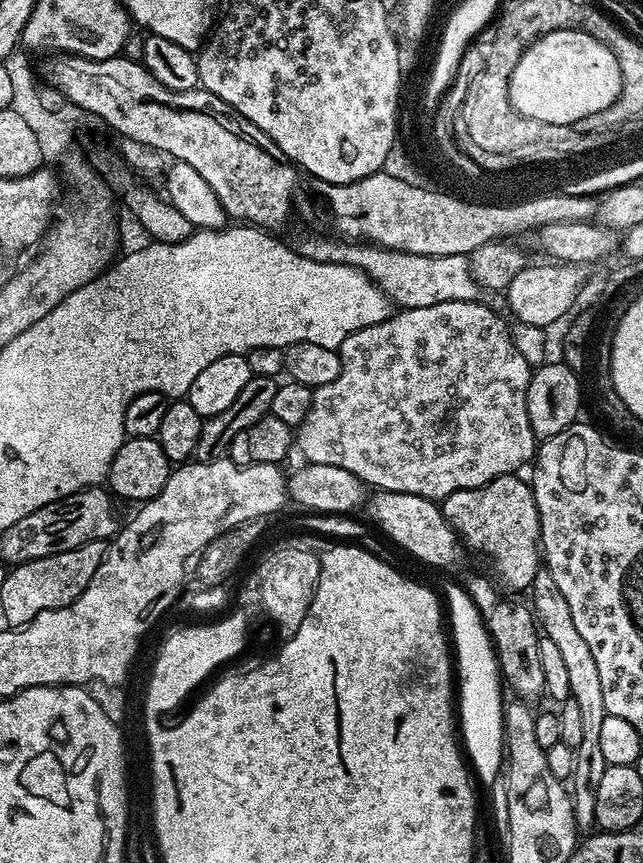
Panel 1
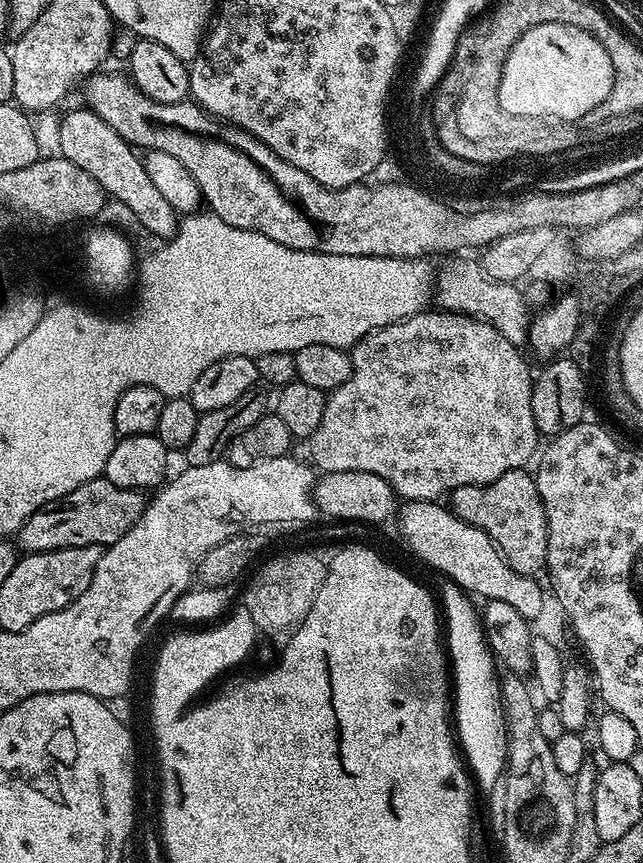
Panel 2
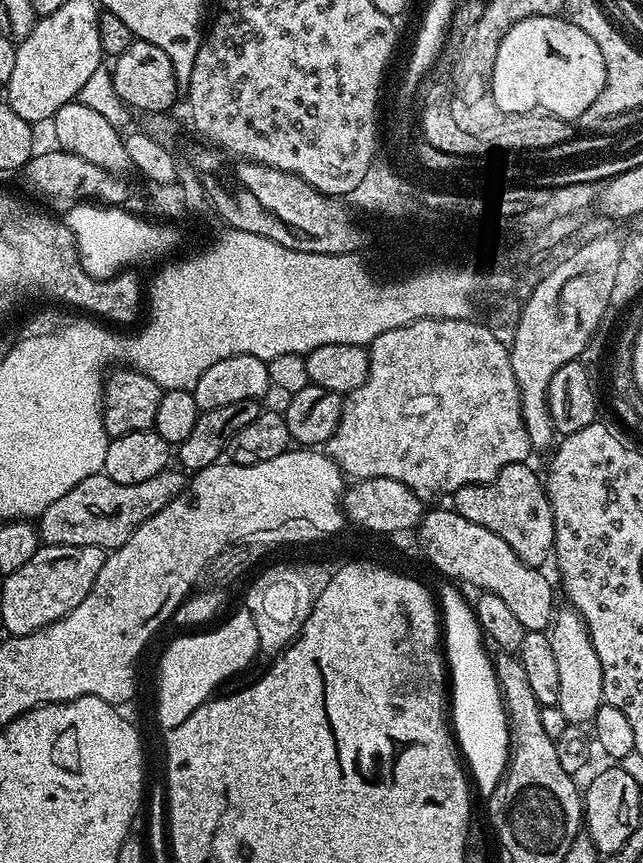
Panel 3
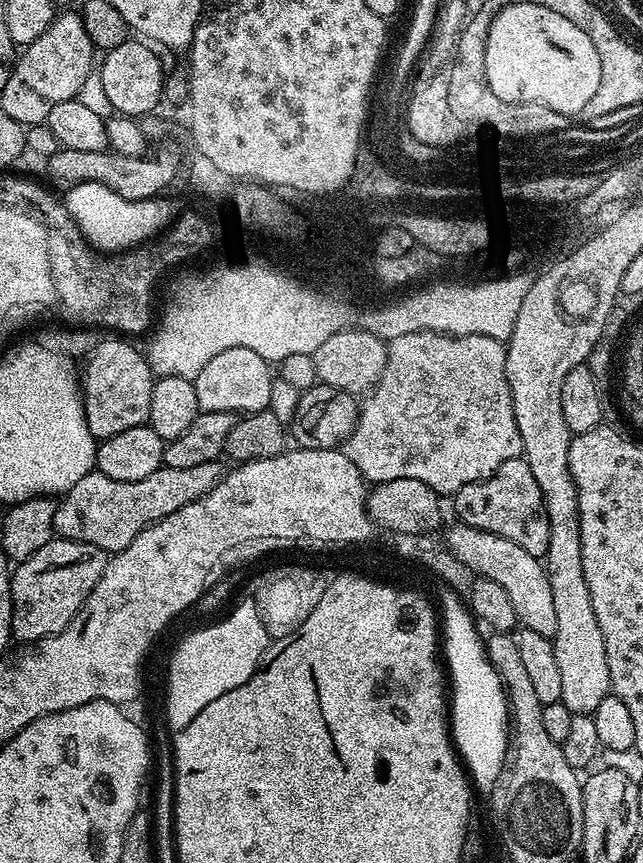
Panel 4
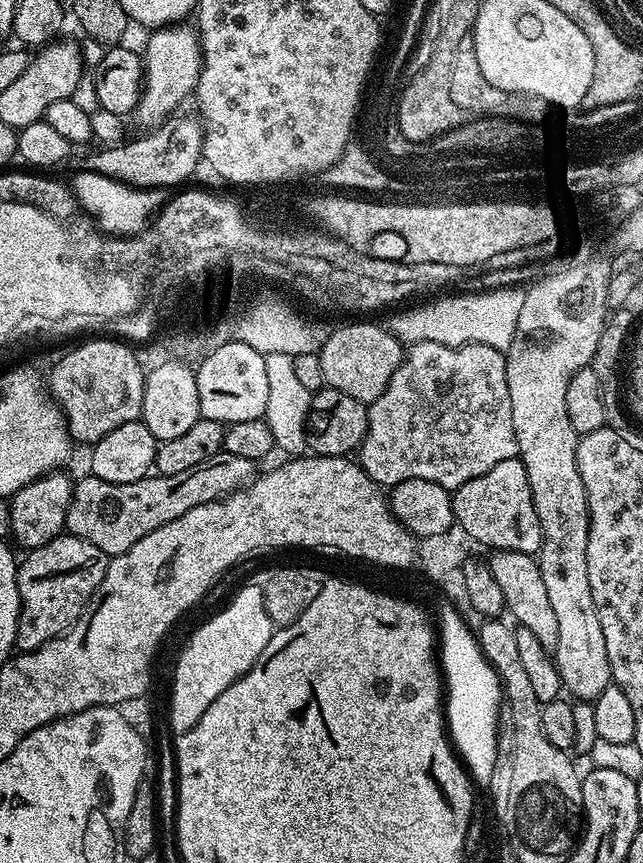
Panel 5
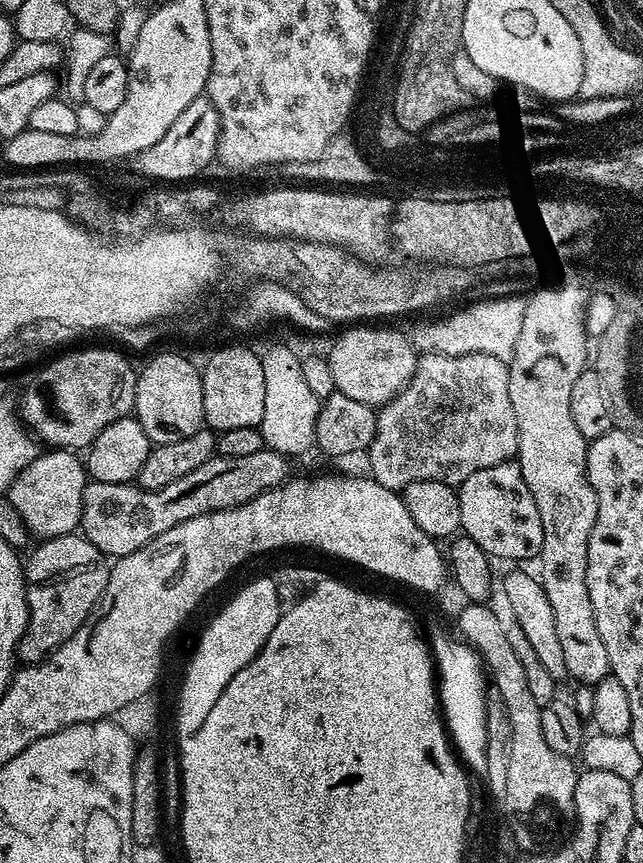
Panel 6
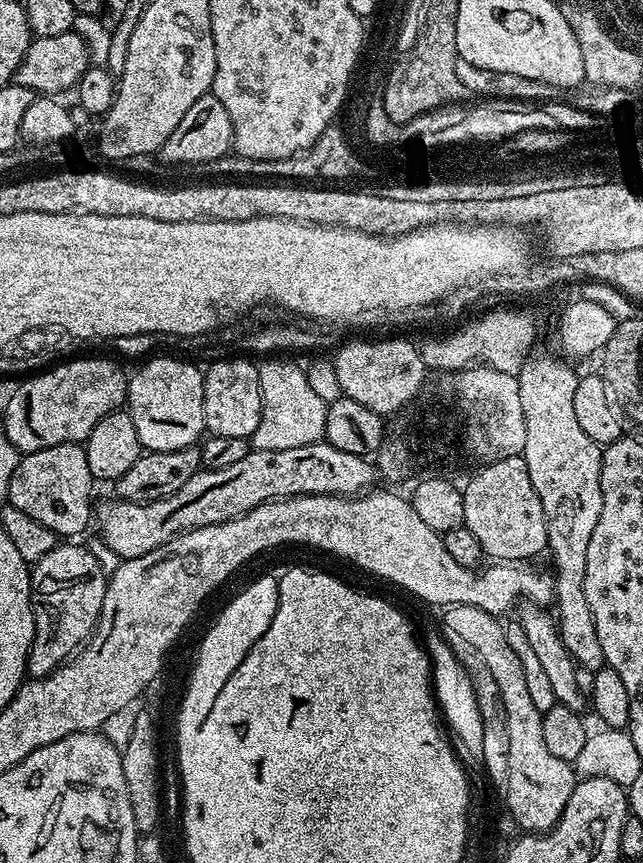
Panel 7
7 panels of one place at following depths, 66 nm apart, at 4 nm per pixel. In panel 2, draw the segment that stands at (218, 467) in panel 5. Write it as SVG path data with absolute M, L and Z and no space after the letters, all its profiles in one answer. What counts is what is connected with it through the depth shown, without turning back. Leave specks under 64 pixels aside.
M103 478L86 482L72 492L71 499L80 501L77 504L57 502L26 518L18 533L19 547L25 553L53 552L91 544L101 546L113 544L136 525L146 507L146 496L141 489L114 486L114 482Z

